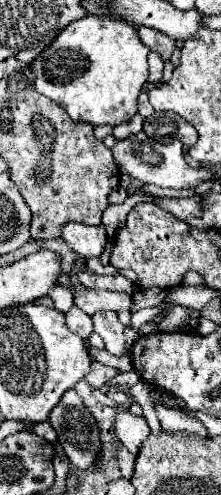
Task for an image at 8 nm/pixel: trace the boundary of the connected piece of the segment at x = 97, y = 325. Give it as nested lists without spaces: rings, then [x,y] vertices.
[[[104,311],[104,313],[94,313],[92,315],[94,321],[94,331],[104,339],[106,343],[106,351],[122,357],[126,355],[126,337],[124,337],[124,325],[118,321],[114,311]]]

